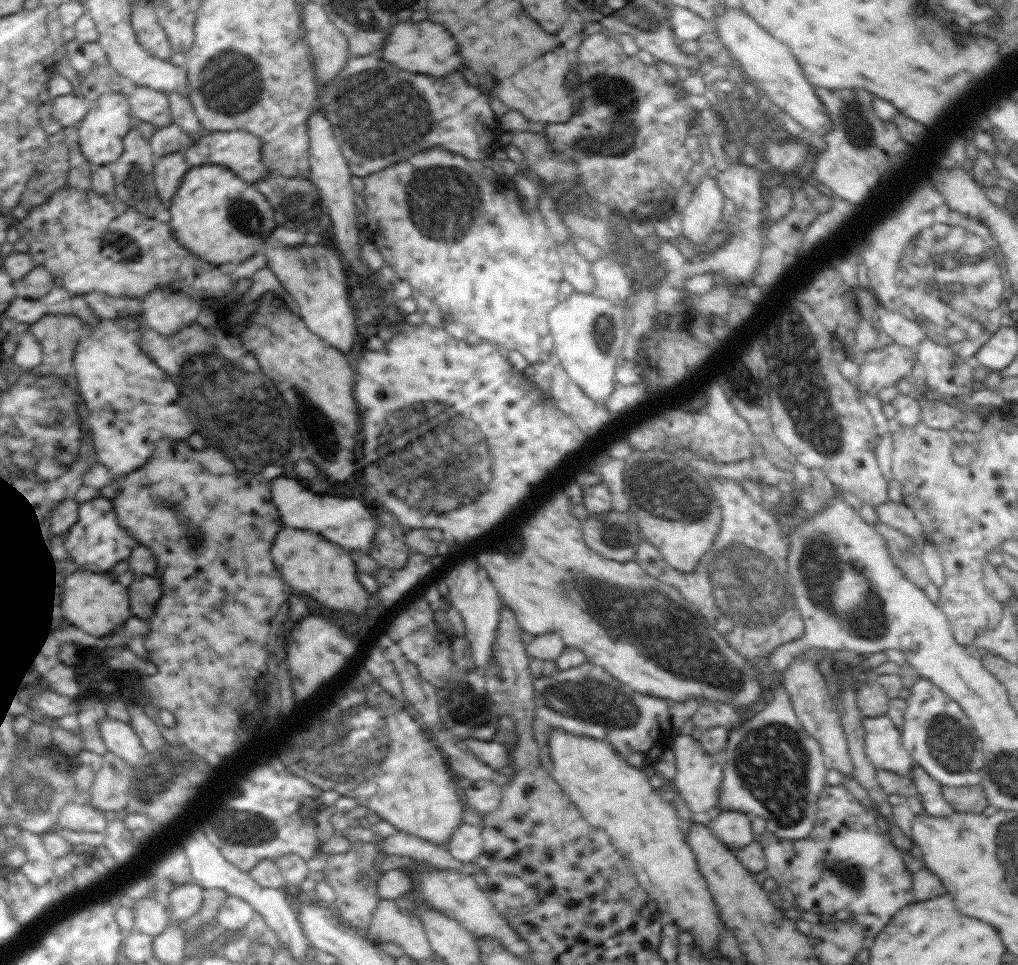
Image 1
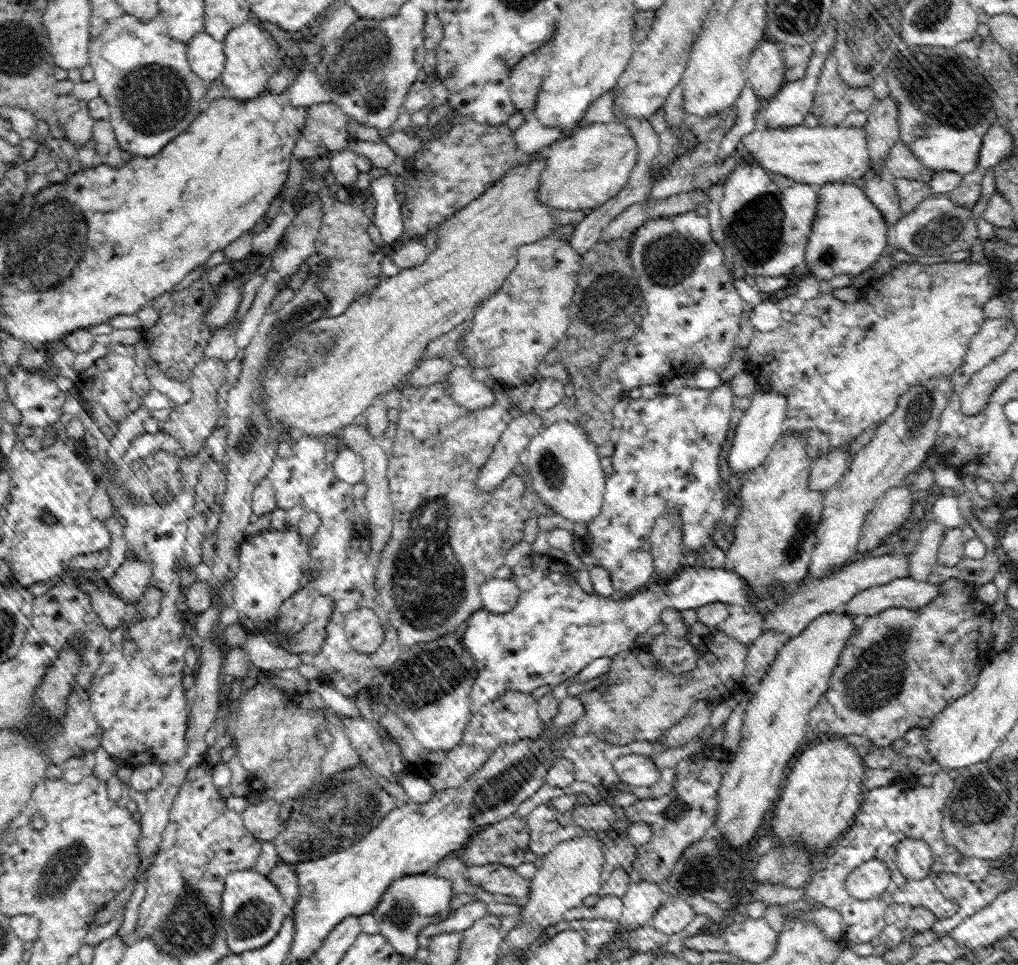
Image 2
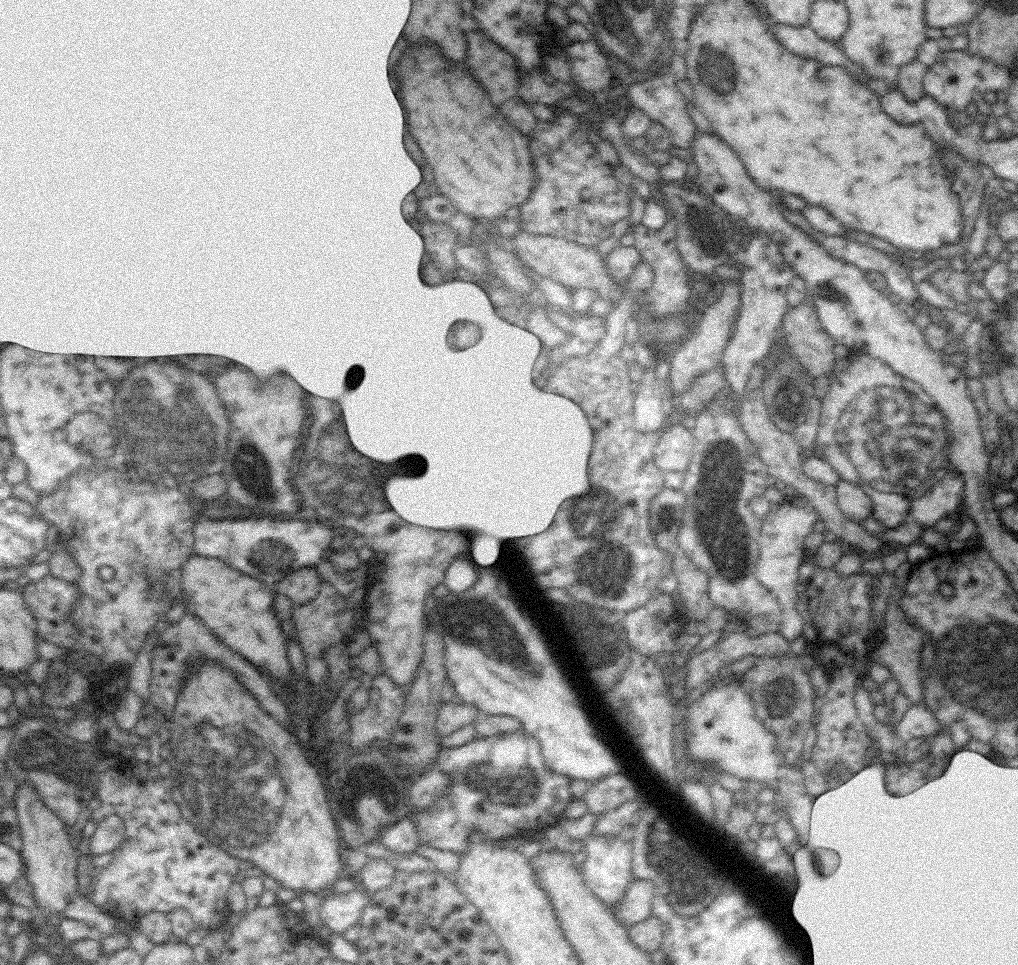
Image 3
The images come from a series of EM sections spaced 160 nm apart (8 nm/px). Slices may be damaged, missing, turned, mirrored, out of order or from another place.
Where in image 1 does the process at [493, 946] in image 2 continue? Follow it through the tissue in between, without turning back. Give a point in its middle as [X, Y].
[699, 776]

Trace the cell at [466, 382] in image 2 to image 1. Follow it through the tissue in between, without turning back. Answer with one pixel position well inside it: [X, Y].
[612, 282]

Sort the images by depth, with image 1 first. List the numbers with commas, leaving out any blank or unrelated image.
1, 3, 2

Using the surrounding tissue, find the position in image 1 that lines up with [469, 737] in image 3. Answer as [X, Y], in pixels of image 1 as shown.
[554, 669]

